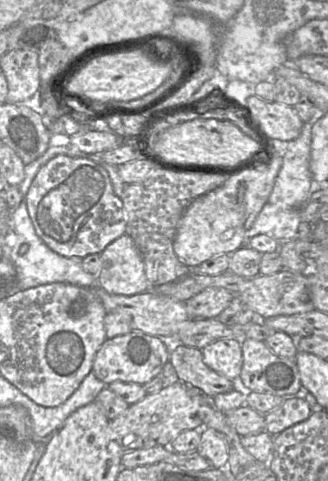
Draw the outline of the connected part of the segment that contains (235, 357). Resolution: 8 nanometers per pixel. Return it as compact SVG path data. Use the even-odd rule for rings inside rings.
M219 339L202 350L204 364L220 376L232 381L240 377L243 364L241 343L231 339Z

